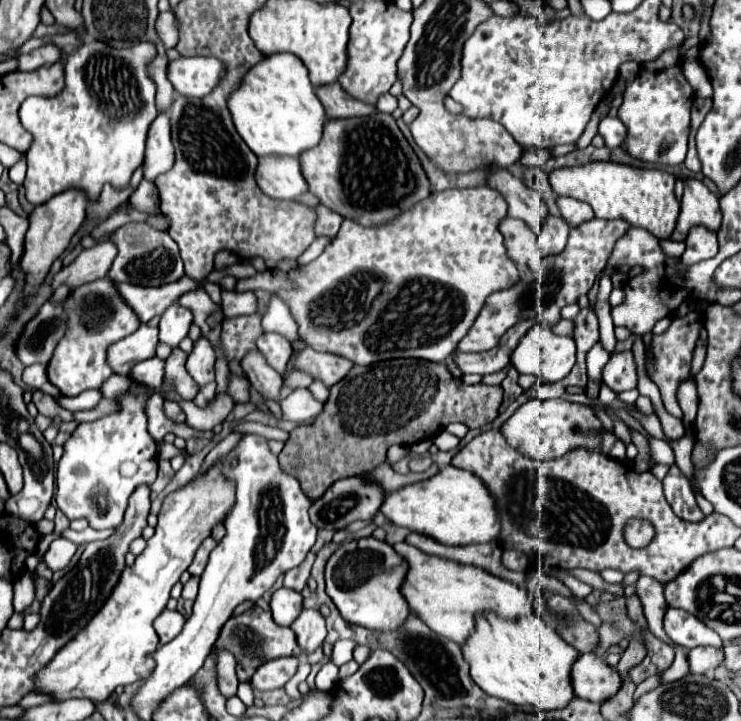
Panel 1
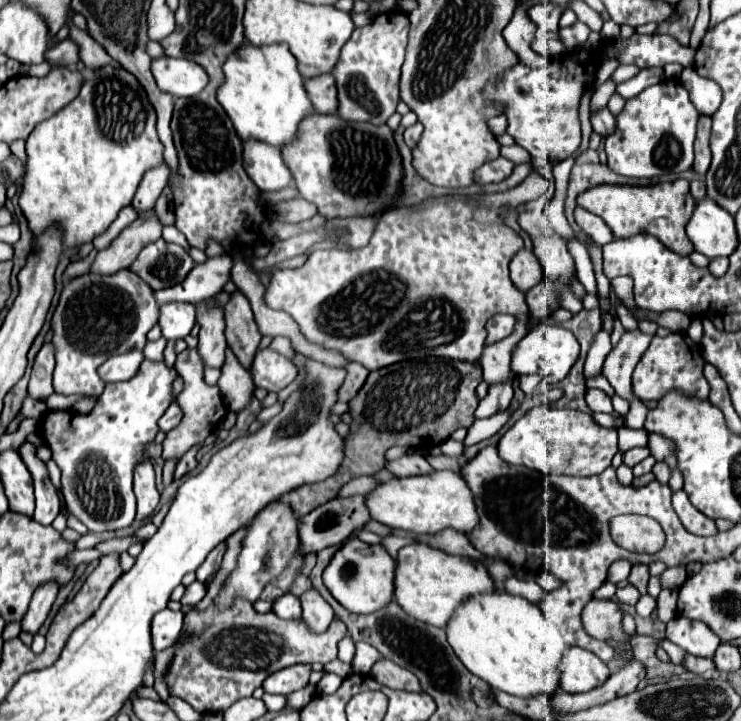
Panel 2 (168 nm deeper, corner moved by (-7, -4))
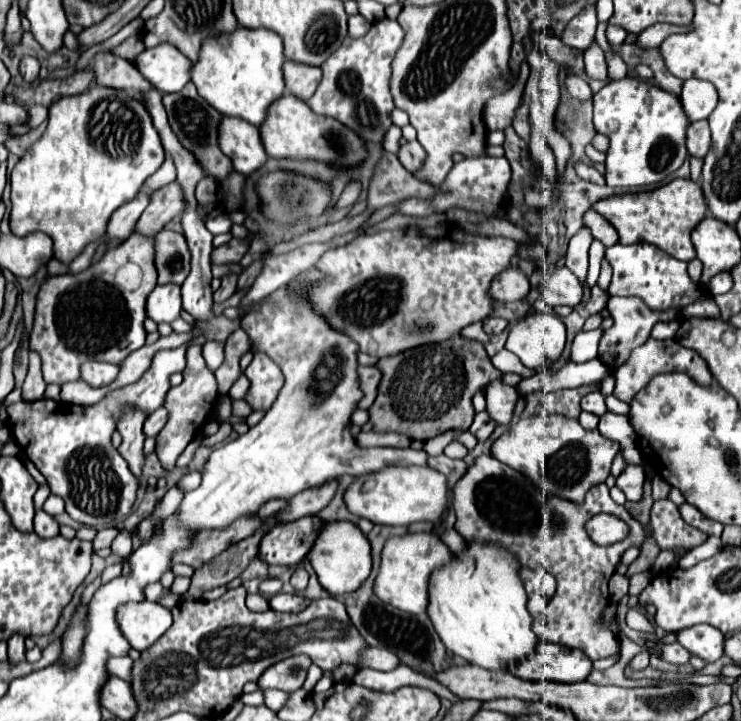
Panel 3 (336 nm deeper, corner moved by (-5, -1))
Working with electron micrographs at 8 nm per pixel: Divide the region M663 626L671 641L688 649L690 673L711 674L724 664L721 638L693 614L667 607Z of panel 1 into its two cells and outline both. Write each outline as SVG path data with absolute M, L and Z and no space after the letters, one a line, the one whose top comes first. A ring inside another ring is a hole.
M667 607L663 626L669 639L686 649L713 646L723 649L721 638L701 620L681 608Z
M701 646L687 651L690 673L692 674L711 674L724 664L724 653L720 648Z

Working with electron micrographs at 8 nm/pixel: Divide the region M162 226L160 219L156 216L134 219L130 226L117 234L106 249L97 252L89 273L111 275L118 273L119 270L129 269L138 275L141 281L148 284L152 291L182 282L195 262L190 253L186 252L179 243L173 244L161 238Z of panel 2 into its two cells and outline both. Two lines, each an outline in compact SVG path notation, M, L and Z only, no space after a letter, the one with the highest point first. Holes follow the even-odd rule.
M156 216L134 219L106 249L97 252L89 273L111 275L129 269L144 246L161 238L162 226Z
M159 238L142 248L129 270L155 291L182 282L194 265L190 253L179 243Z

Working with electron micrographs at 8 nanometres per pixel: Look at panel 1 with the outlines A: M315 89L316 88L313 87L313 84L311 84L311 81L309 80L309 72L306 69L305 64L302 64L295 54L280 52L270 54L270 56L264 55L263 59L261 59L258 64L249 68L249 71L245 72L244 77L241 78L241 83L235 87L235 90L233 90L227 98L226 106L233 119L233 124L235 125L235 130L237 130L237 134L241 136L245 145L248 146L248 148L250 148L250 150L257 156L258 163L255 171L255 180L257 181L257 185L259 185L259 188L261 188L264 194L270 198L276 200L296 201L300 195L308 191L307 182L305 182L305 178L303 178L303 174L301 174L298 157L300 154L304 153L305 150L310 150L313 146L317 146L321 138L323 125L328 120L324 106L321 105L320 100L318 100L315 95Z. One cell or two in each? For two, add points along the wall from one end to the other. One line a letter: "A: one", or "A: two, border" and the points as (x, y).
A: two, border (257, 157), (280, 154), (297, 158)

